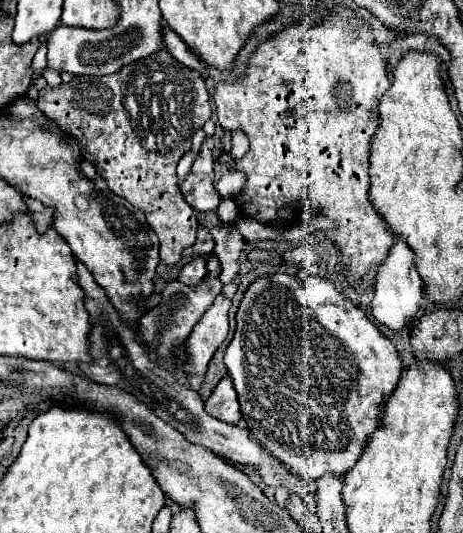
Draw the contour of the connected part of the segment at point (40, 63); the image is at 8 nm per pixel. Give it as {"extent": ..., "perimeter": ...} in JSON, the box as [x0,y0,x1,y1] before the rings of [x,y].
{"extent":[32,35,46,76],"perimeter":[[[40,35],[38,37],[39,40],[39,49],[35,54],[33,61],[32,61],[32,69],[34,70],[34,76],[43,76],[44,67],[46,67],[46,35]]]}

